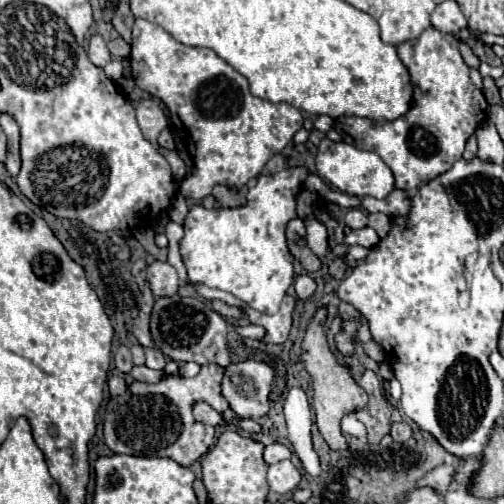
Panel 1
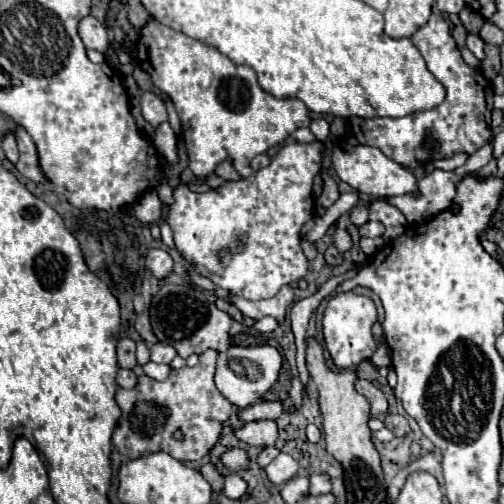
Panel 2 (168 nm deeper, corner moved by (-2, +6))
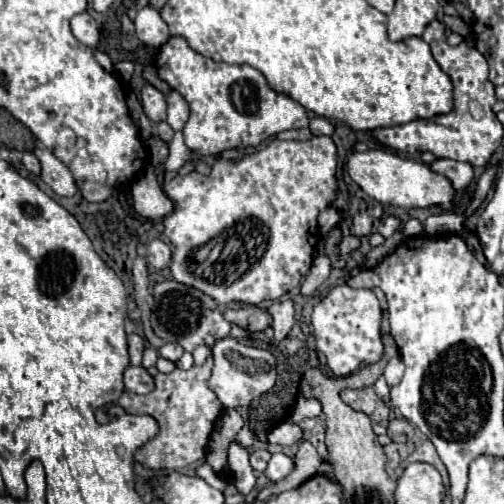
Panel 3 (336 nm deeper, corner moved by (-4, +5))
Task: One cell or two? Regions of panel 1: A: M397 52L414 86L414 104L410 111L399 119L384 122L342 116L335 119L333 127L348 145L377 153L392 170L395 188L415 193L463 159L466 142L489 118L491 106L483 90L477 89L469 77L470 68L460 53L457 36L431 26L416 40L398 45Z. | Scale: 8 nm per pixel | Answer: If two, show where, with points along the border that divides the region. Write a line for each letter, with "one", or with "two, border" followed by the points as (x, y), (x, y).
A: one

